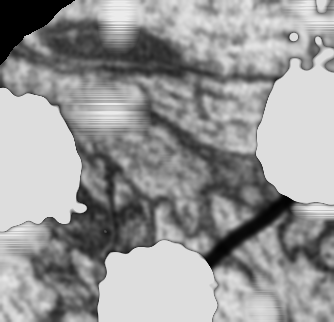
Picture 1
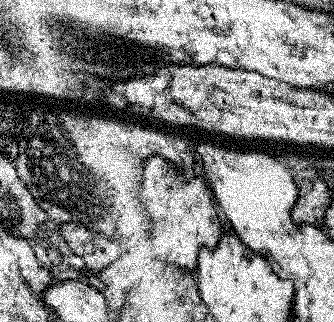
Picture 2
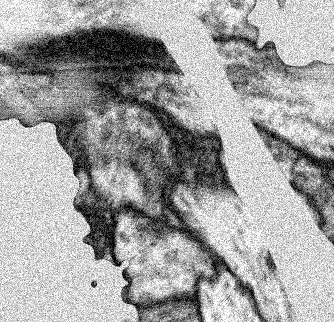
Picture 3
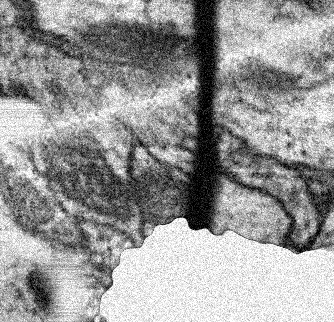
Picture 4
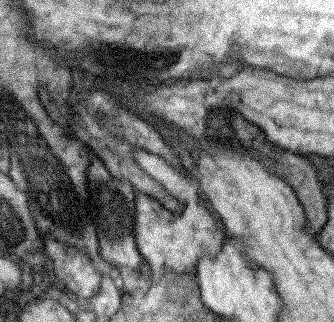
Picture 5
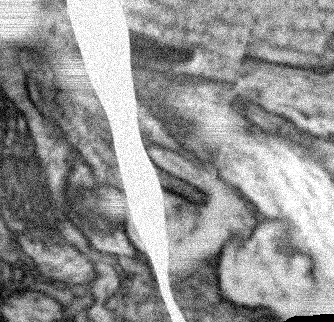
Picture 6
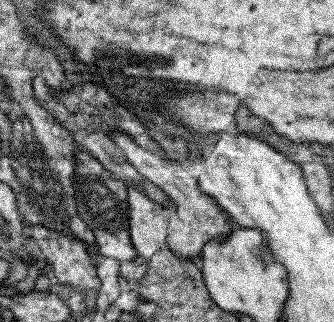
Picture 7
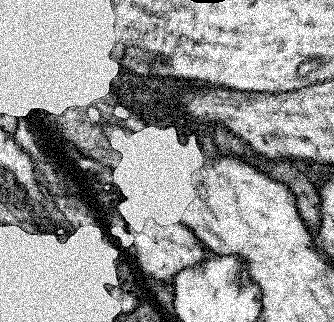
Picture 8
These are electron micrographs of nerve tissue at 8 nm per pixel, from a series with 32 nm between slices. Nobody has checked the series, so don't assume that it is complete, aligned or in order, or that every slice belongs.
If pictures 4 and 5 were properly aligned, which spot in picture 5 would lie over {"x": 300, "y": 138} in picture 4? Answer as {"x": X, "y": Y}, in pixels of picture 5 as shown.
{"x": 316, "y": 128}

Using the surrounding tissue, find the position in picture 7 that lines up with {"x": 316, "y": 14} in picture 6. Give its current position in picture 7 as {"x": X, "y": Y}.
{"x": 309, "y": 18}

